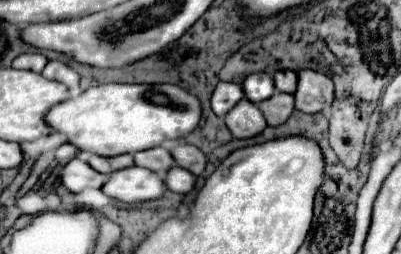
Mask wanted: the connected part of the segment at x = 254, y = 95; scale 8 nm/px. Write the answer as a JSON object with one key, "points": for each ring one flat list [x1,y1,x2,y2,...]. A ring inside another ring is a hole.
{"points":[[252,73,244,79,242,83,242,89,246,93,246,99,252,101,252,103,260,103,268,97,274,95,274,81,268,73]]}

